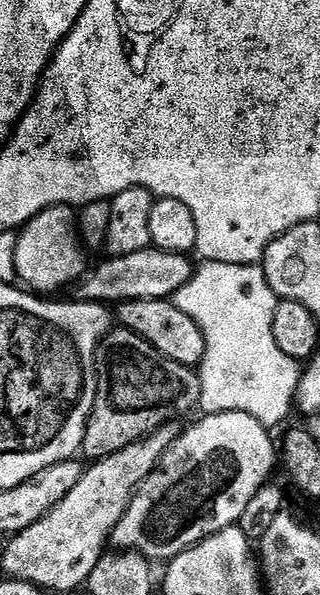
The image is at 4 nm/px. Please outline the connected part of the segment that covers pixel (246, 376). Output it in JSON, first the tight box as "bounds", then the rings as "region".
{"bounds":[171,262,303,426],"region":[[[223,262],[202,263],[193,275],[173,293],[171,299],[183,314],[195,318],[199,330],[203,330],[205,353],[199,365],[201,378],[202,413],[242,411],[259,423],[274,426],[285,419],[294,409],[297,383],[303,371],[295,358],[279,350],[273,333],[273,315],[277,309],[278,296],[268,285],[264,270],[255,264],[224,264]]]}

